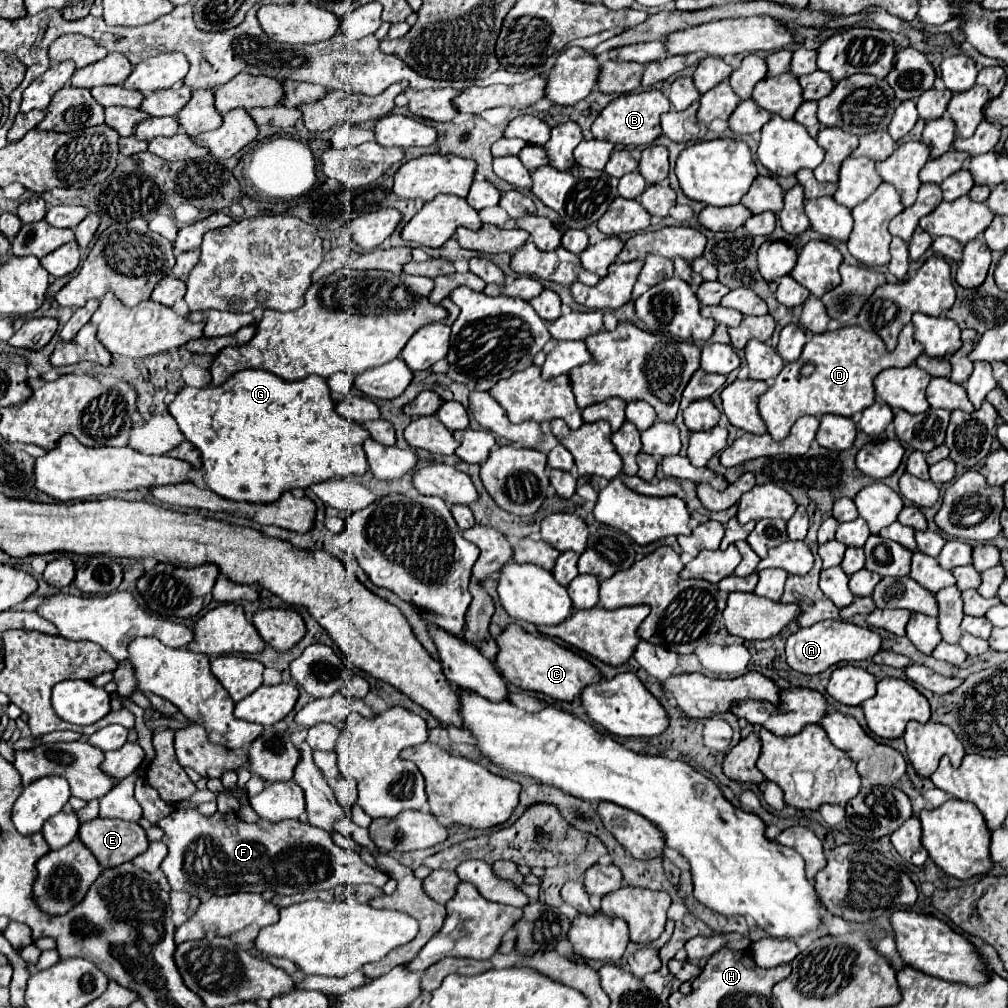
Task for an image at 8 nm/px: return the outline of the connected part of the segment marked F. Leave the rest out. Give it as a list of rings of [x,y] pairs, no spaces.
[[[174,810],[170,816],[162,818],[158,822],[158,826],[164,830],[164,836],[162,836],[162,842],[168,846],[168,856],[164,858],[164,862],[160,864],[160,870],[166,874],[168,882],[170,882],[170,888],[172,890],[184,890],[200,900],[208,900],[212,896],[226,896],[226,894],[234,894],[234,892],[260,892],[260,894],[298,894],[298,892],[320,892],[320,890],[330,890],[334,886],[340,886],[340,884],[374,884],[378,888],[382,888],[386,882],[388,882],[388,876],[380,870],[374,870],[370,868],[358,854],[338,846],[332,836],[328,832],[324,832],[322,828],[312,828],[310,824],[302,824],[298,820],[286,820],[286,822],[278,822],[278,824],[272,824],[268,820],[258,820],[258,822],[244,822],[240,820],[236,814],[220,814],[216,812],[214,816],[204,816],[200,814],[198,810]]]

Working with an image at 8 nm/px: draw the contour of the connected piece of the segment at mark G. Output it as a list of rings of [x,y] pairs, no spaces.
[[[240,370],[222,386],[188,388],[184,386],[168,404],[182,434],[202,454],[204,482],[218,496],[238,502],[274,502],[282,492],[308,488],[330,478],[356,478],[368,470],[362,442],[370,436],[362,424],[346,420],[330,398],[330,388],[322,376],[302,380],[282,380],[266,370]]]

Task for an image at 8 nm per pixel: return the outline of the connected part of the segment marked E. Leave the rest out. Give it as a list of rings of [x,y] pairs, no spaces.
[[[96,818],[84,822],[78,836],[84,846],[94,852],[102,868],[114,868],[122,862],[128,862],[148,848],[142,826],[124,820]]]

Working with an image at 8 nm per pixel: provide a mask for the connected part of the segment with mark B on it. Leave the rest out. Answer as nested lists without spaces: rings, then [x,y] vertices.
[[[644,90],[640,94],[622,94],[614,98],[602,114],[594,120],[592,124],[592,134],[596,140],[608,140],[612,144],[622,144],[622,146],[648,146],[652,144],[660,134],[660,116],[664,112],[670,112],[672,106],[668,98],[660,90]]]

